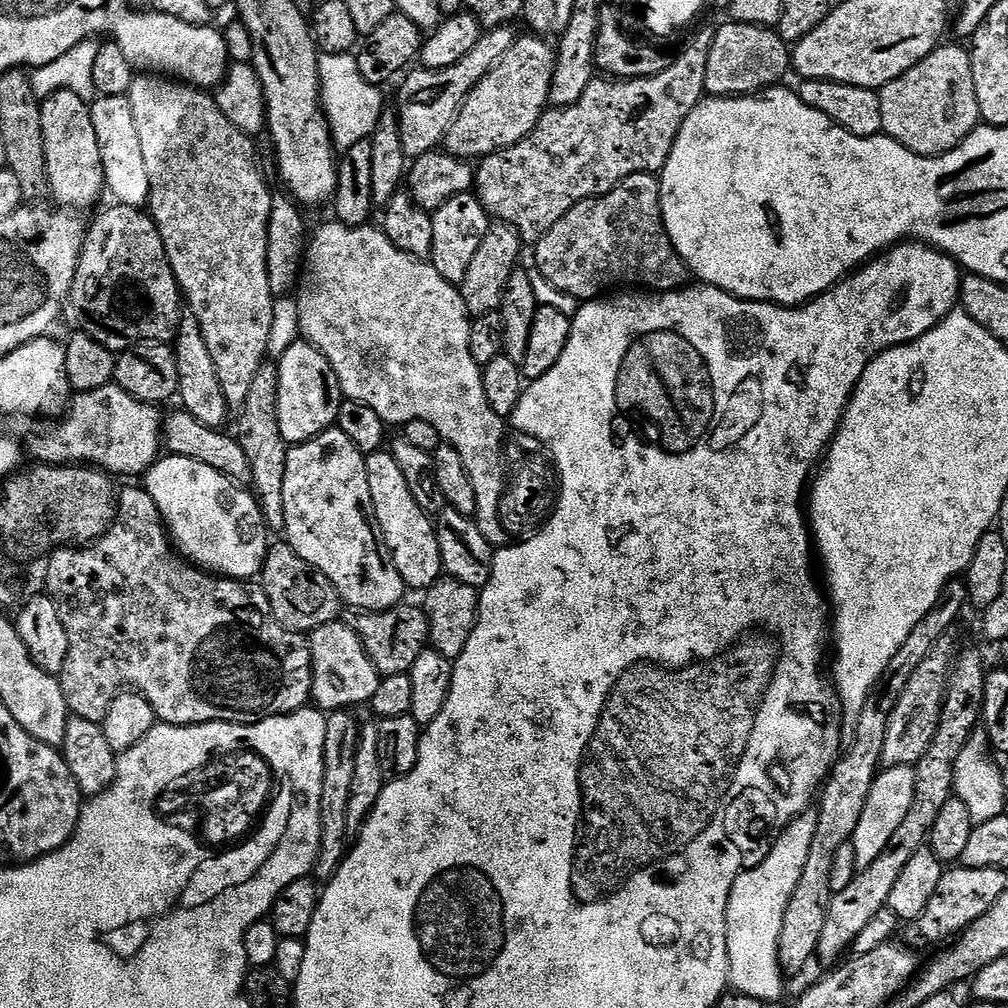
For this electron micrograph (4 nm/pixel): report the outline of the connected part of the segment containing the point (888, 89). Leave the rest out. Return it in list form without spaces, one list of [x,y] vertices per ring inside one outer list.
[[[951,43],[937,46],[906,74],[879,89],[883,135],[919,156],[941,156],[954,150],[981,123],[969,49]]]

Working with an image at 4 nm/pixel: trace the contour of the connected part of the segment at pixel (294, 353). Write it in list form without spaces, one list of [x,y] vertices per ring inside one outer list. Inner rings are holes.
[[[300,338],[278,357],[278,430],[289,446],[304,444],[333,427],[341,403],[338,374],[320,349]]]

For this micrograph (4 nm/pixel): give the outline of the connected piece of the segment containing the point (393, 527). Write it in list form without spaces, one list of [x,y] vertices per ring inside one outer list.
[[[391,451],[367,453],[366,478],[370,482],[370,494],[376,511],[374,520],[384,531],[384,540],[392,551],[392,561],[398,574],[402,574],[404,583],[409,589],[431,588],[442,576],[433,517],[425,512],[422,506],[418,506],[418,502],[414,502],[414,494],[410,494],[410,486],[406,486],[406,474],[402,474]]]

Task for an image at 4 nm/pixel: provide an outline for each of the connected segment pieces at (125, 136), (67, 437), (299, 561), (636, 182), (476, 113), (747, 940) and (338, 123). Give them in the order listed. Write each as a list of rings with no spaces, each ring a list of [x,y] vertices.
[[[100,96],[91,101],[94,134],[98,134],[98,150],[102,150],[104,182],[109,195],[117,204],[144,208],[149,200],[150,178],[134,123],[134,109],[127,96]]]
[[[113,382],[98,390],[73,395],[60,424],[44,422],[32,432],[27,451],[44,462],[83,462],[109,474],[147,473],[162,452],[162,412],[155,404],[136,400]]]
[[[286,542],[273,543],[262,569],[262,587],[276,620],[289,632],[310,634],[318,626],[329,624],[341,614],[342,601],[336,587],[310,562],[306,562]]]
[[[651,172],[630,174],[620,187],[612,189],[605,196],[579,200],[563,218],[550,226],[541,240],[535,241],[534,248],[535,267],[554,287],[572,295],[579,302],[591,302],[621,286],[639,286],[652,292],[674,292],[685,287],[690,280],[688,265],[676,253],[676,247],[672,245],[672,239],[664,228],[660,181]]]
[[[527,35],[517,38],[494,70],[490,70],[490,74],[486,74],[486,78],[468,92],[456,121],[444,136],[443,147],[450,155],[472,162],[501,152],[529,136],[544,115],[549,107],[548,95],[554,78],[557,49],[548,45],[551,43],[545,37]]]
[[[815,811],[801,812],[777,835],[769,847],[773,848],[768,857],[741,872],[730,890],[726,906],[728,982],[741,996],[776,1002],[784,992],[786,974],[780,968],[778,934],[782,934],[782,914],[786,914],[790,894],[794,894],[794,886],[798,886],[798,878],[802,878],[802,866],[806,866],[806,858],[810,858],[815,829]]]
[[[351,53],[322,54],[317,59],[317,68],[320,78],[321,109],[328,122],[333,145],[339,151],[351,151],[358,142],[369,139],[376,129],[386,106],[382,100],[383,91],[377,85],[370,84],[362,78],[356,56]]]

